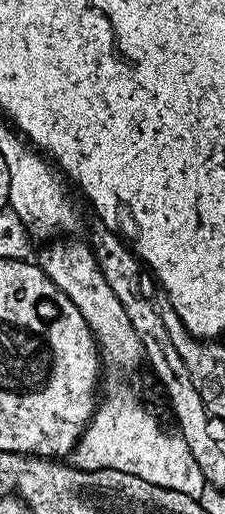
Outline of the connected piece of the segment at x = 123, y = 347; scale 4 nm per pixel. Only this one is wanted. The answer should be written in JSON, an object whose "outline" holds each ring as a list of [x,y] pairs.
{"outline":[[[57,238],[48,245],[49,248],[39,259],[39,267],[55,282],[71,302],[75,302],[77,309],[83,314],[83,318],[89,323],[93,332],[93,339],[97,341],[102,353],[110,352],[113,357],[107,360],[107,372],[110,372],[109,385],[103,388],[103,406],[98,407],[93,413],[93,419],[77,442],[77,447],[71,456],[71,463],[75,468],[86,470],[99,470],[110,468],[111,470],[123,470],[127,474],[141,476],[143,482],[151,482],[155,486],[174,488],[183,494],[194,498],[204,497],[207,485],[203,478],[203,470],[199,470],[199,462],[191,458],[191,450],[187,450],[187,442],[176,431],[165,433],[165,428],[144,408],[137,404],[137,392],[121,376],[129,376],[146,359],[145,350],[139,340],[139,334],[135,326],[131,326],[131,318],[127,318],[127,310],[123,310],[123,302],[115,298],[115,290],[105,277],[105,271],[101,268],[98,255],[90,248],[83,246],[77,238]]]}

